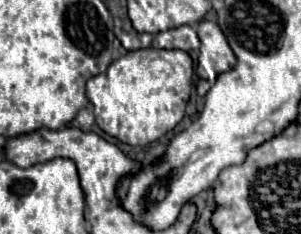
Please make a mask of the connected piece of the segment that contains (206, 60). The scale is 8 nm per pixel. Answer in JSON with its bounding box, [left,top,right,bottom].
[196,21,236,85]

